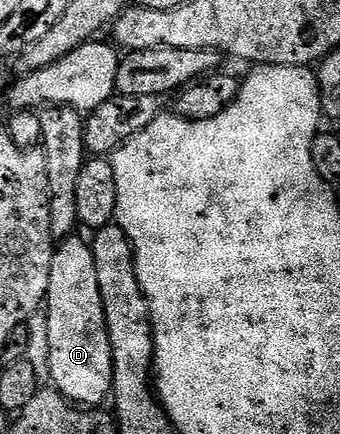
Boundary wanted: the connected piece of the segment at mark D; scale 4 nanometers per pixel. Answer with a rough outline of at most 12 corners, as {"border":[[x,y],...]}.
{"border":[[90,246],[54,248],[50,386],[79,409],[108,402],[115,366]]}

